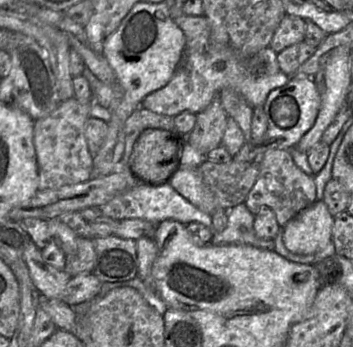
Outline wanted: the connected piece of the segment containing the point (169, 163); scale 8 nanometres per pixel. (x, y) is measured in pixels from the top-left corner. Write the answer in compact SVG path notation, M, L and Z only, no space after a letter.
M147 127L137 138L129 157L132 174L142 182L168 182L180 166L184 140L177 132Z

